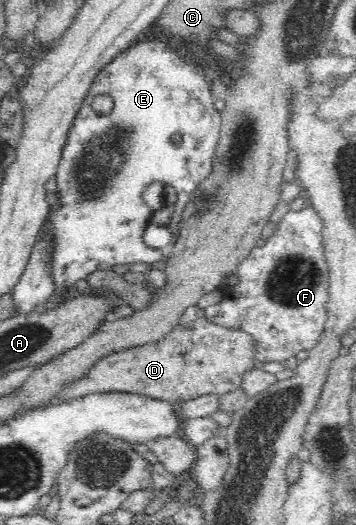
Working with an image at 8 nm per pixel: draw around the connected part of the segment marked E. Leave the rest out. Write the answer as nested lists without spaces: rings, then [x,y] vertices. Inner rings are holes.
[[[162,39],[142,41],[119,53],[94,77],[69,130],[55,173],[60,206],[50,210],[42,227],[51,235],[49,249],[54,254],[51,276],[58,289],[72,287],[76,281],[87,280],[96,271],[112,270],[116,265],[142,263],[158,266],[171,257],[178,239],[182,211],[190,201],[192,191],[213,171],[222,126],[222,114],[214,107],[209,75],[204,73],[206,69],[198,62],[184,59],[178,56],[172,44],[164,43]],[[98,95],[112,97],[114,106],[109,115],[99,115],[92,109],[92,101]],[[154,181],[172,186],[178,199],[168,224],[172,233],[170,243],[160,249],[148,247],[143,240],[153,214],[152,208],[145,205],[143,196],[146,187]]]

